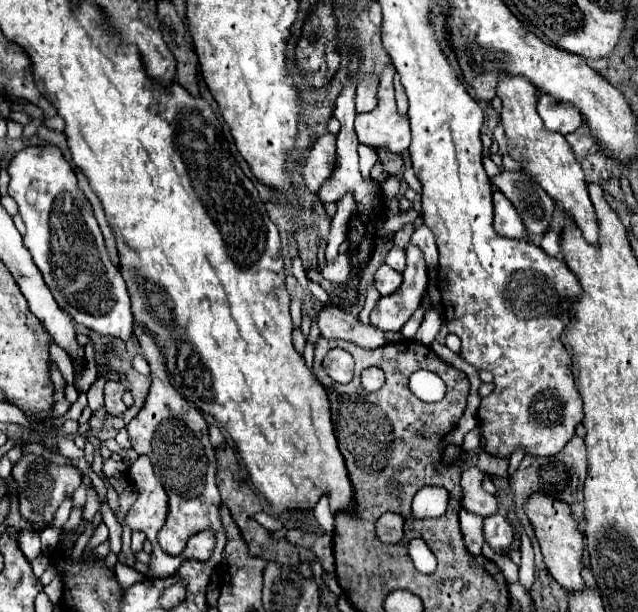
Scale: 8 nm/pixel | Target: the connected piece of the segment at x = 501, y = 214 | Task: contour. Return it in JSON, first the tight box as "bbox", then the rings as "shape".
{"bbox":[493,190,527,238],"shape":[[[493,190],[493,228],[505,238],[527,238],[519,214],[515,214],[515,208],[499,194],[499,190]]]}

